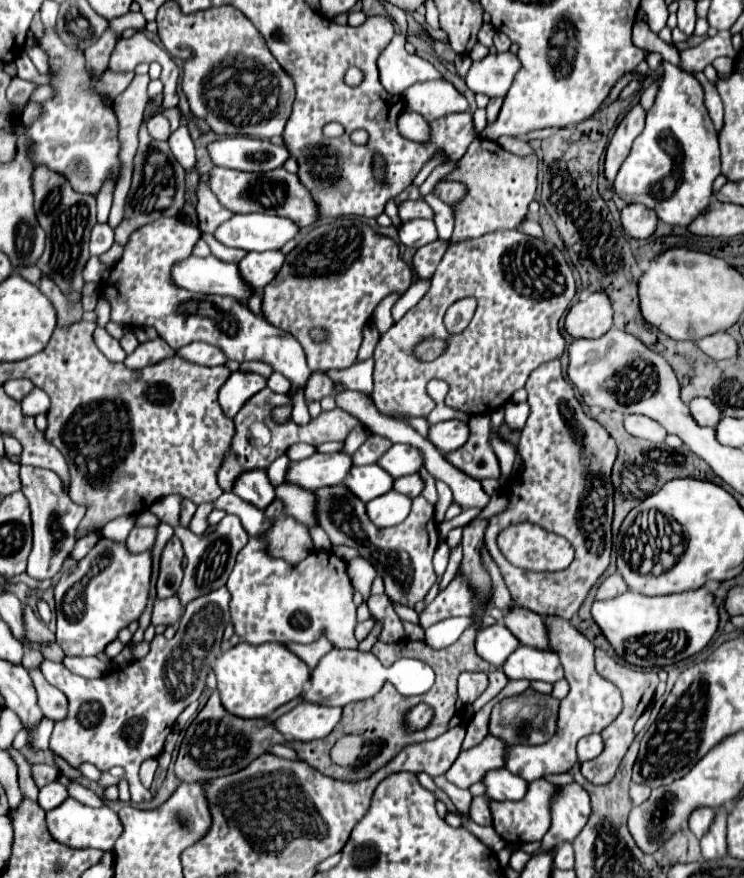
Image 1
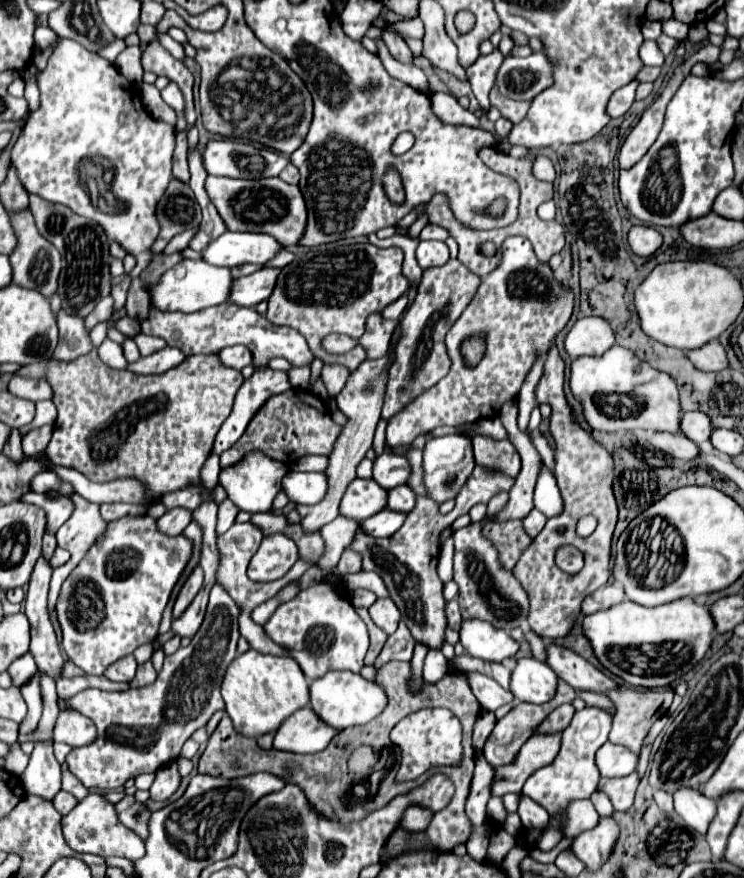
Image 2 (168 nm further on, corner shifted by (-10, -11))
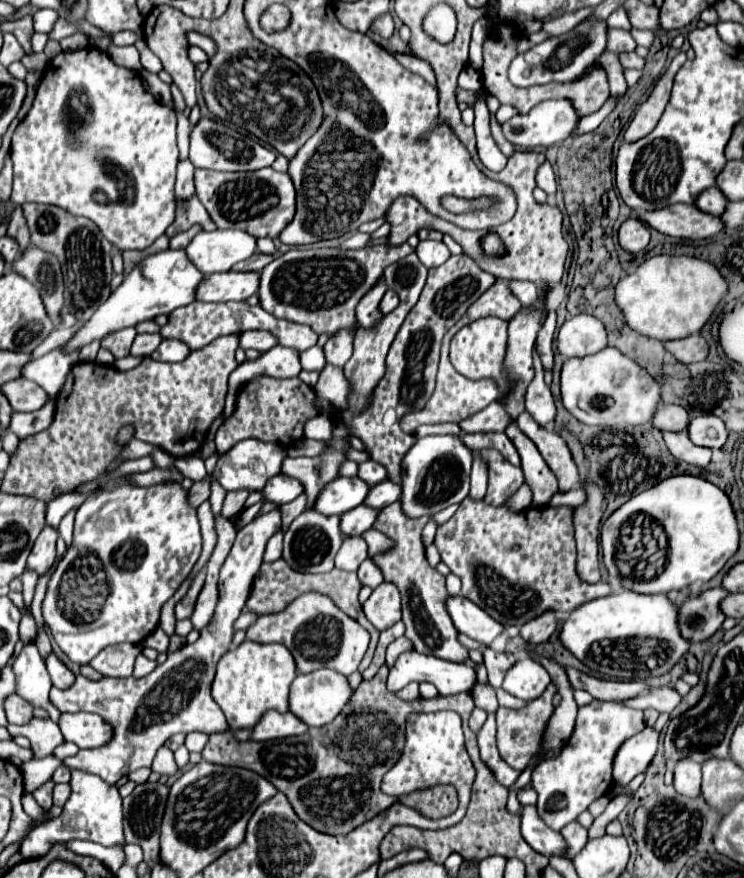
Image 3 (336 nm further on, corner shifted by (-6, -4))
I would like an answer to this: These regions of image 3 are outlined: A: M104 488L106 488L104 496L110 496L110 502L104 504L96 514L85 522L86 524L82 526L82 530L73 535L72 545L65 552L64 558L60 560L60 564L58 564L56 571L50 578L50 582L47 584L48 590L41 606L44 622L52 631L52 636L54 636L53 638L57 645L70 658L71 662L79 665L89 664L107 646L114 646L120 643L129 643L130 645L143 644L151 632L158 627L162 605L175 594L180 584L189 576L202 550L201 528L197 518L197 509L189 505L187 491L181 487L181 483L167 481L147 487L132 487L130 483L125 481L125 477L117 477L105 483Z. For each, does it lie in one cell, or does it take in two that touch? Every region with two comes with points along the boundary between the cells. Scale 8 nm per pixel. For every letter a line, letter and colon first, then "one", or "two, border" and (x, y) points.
A: one

